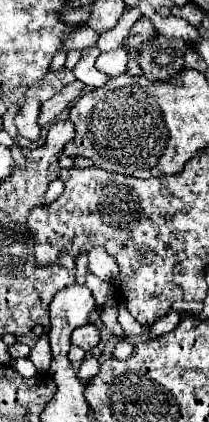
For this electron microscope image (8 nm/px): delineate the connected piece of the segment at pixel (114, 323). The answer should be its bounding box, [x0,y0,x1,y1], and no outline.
[100,302,124,336]

